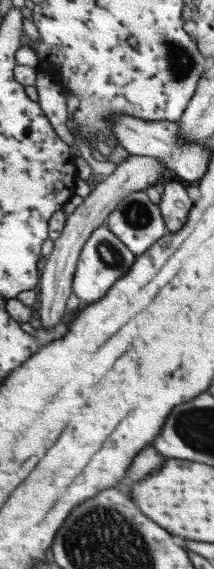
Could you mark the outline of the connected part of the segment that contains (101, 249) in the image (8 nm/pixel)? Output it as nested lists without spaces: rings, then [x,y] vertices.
[[[105,222],[85,243],[74,278],[73,293],[85,304],[103,299],[113,285],[131,270],[136,260],[134,251]]]

